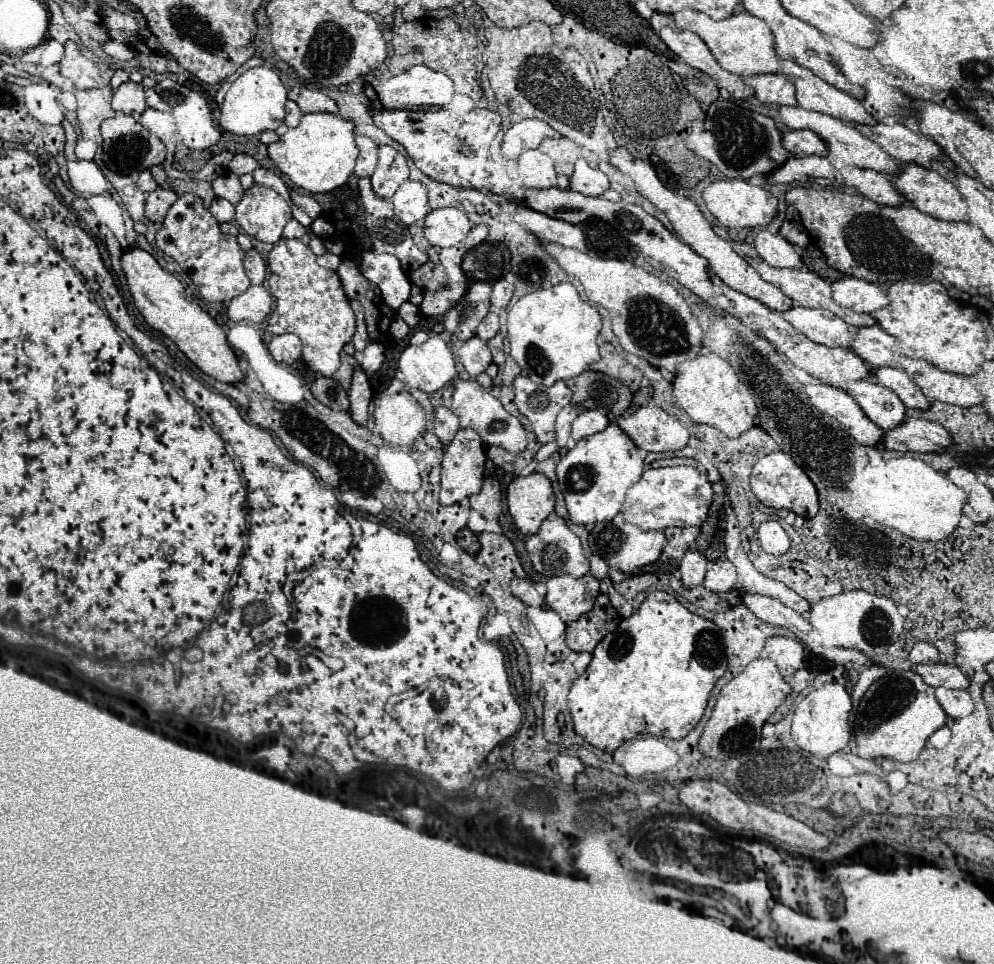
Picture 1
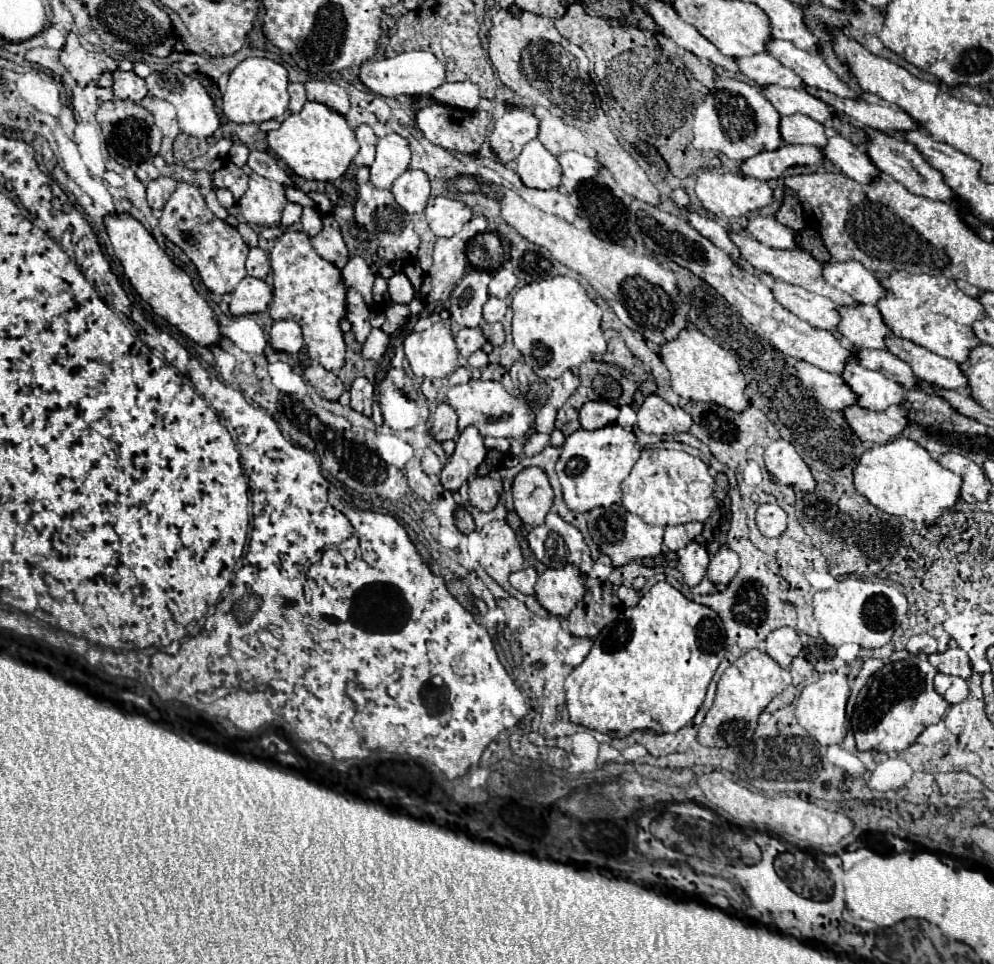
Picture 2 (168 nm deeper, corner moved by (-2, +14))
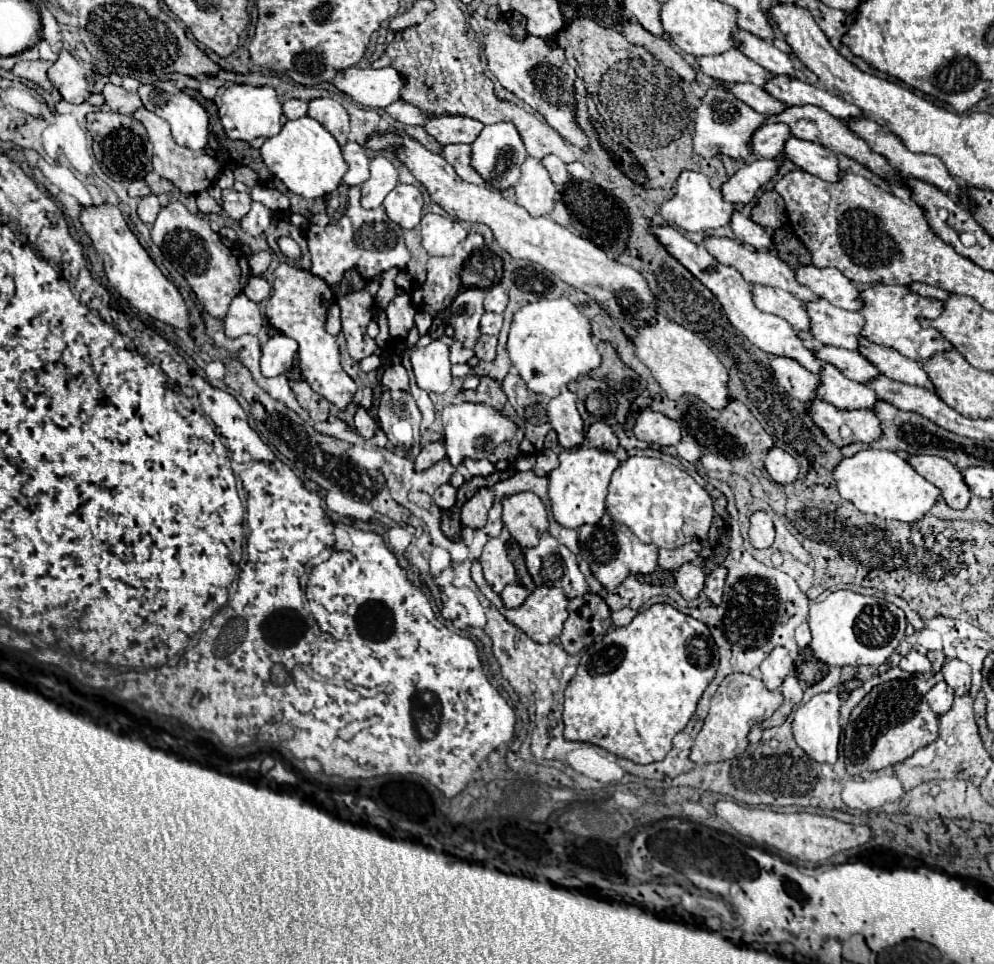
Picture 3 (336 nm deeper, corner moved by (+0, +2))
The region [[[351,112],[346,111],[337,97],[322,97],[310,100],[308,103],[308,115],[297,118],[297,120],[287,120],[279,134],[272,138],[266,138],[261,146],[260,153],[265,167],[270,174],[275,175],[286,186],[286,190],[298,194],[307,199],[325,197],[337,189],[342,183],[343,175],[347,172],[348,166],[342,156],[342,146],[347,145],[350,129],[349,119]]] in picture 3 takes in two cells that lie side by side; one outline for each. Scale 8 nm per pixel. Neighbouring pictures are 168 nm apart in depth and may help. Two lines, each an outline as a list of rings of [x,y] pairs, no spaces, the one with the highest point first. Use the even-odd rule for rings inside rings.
[[[322,97],[310,100],[308,103],[308,116],[317,120],[323,128],[327,129],[340,147],[346,146],[350,129],[349,119],[351,112],[346,111],[337,97]]]
[[[308,115],[287,120],[279,134],[265,139],[260,153],[265,167],[283,182],[286,190],[307,199],[325,197],[334,192],[348,169],[340,144],[327,129]]]

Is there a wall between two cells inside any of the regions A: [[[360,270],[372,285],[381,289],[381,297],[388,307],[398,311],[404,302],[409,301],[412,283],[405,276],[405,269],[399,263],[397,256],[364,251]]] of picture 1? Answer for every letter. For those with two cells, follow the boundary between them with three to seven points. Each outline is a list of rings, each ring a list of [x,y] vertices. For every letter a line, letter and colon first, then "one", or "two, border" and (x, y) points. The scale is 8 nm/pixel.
A: one

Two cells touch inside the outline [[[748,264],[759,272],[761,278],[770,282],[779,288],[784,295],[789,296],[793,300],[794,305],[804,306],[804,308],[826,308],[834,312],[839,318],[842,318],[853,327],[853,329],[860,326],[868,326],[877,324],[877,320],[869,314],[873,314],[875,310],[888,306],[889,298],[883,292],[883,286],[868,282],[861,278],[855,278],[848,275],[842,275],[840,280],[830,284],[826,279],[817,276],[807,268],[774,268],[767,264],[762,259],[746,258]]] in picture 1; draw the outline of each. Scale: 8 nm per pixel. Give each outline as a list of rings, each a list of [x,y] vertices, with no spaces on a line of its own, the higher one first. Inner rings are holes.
[[[749,257],[746,259],[748,260],[748,264],[751,264],[751,267],[759,272],[763,280],[779,288],[784,295],[789,296],[793,300],[796,306],[804,306],[804,308],[826,308],[826,310],[834,312],[839,318],[845,320],[853,329],[859,328],[860,326],[877,324],[877,320],[869,314],[857,313],[852,311],[851,308],[836,304],[835,300],[832,300],[831,284],[826,279],[821,278],[821,276],[810,272],[807,268],[774,268],[762,259]]]
[[[842,275],[840,280],[831,284],[832,300],[836,304],[862,314],[873,314],[875,310],[888,306],[889,298],[884,289],[868,280],[848,275]]]

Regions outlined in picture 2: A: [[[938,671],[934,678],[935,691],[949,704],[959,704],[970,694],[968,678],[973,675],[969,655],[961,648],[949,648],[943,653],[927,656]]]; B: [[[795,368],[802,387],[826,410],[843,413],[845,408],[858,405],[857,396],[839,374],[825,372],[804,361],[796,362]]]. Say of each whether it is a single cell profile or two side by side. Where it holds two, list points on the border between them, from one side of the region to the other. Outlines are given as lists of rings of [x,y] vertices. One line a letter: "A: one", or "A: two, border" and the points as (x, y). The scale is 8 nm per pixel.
A: two, border (938, 673), (947, 673), (967, 679)
B: one

